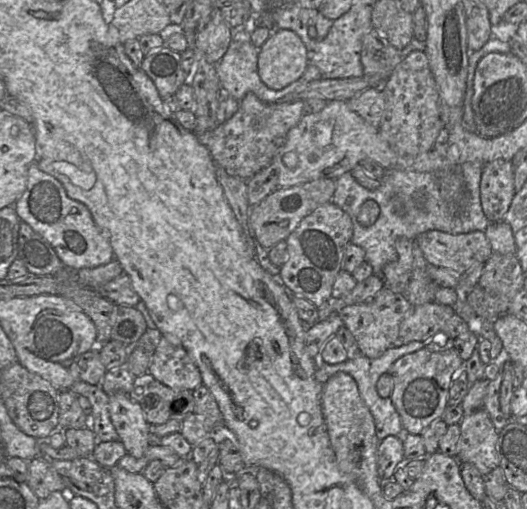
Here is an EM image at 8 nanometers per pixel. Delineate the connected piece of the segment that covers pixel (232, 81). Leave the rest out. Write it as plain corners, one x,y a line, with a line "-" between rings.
240,25
231,28
231,42
224,56
215,64
215,69
218,74
220,84
224,93
240,101
247,93
255,94
261,101
266,103
274,103
284,96
293,93
298,87
308,84
313,80
321,78
319,69
309,64
303,75
281,90
273,90
267,87
258,74
258,53
256,48
250,40
251,27
250,25

